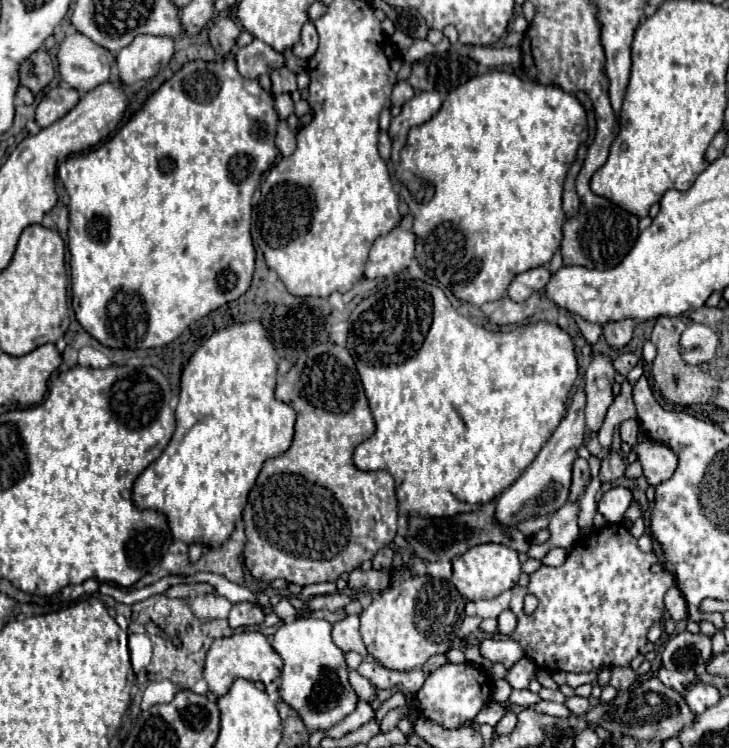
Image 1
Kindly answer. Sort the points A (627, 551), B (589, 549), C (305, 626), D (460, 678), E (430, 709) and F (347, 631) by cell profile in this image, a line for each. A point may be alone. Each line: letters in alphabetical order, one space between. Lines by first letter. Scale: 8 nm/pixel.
A B
C
D E
F

